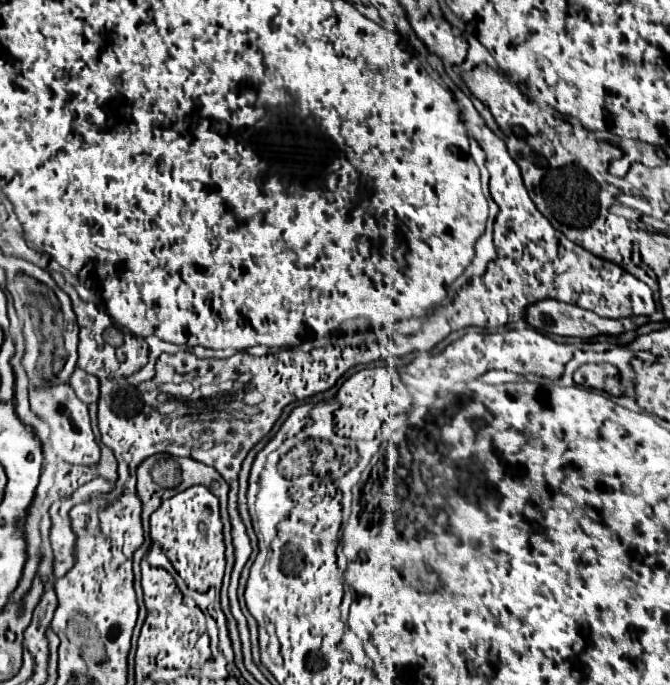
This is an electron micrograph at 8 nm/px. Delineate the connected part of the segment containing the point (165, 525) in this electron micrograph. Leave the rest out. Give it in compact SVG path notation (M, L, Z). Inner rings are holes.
M193 485L175 497L161 503L161 507L151 515L151 541L159 543L165 551L167 559L187 583L187 587L198 592L207 592L210 588L219 587L225 569L225 545L221 533L221 517L219 517L219 501L217 497L201 485ZM207 577L211 579L207 585Z

